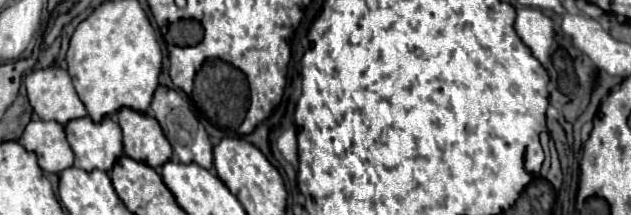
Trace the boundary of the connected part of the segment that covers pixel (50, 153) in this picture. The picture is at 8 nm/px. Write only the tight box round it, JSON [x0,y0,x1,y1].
[20,117,74,173]

